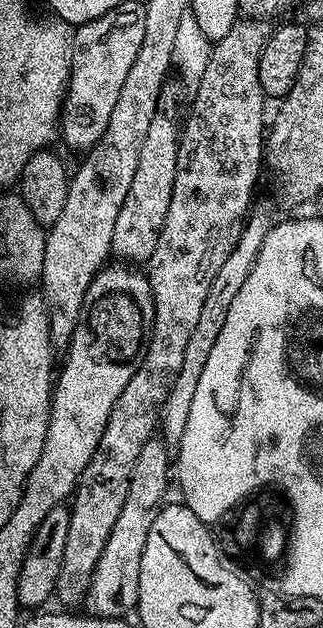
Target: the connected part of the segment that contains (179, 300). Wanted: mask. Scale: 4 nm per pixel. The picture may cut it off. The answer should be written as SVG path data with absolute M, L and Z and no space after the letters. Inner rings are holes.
M242 17L238 20L231 32L223 36L223 40L212 43L207 72L203 72L192 91L193 111L186 116L185 122L183 118L183 125L179 130L177 171L175 188L171 192L171 208L167 208L167 220L163 220L159 244L155 244L155 252L147 263L147 277L153 293L153 335L143 356L143 364L135 372L135 376L127 380L127 388L119 392L119 400L115 400L115 408L111 408L111 416L107 416L107 428L95 448L95 456L91 456L91 464L83 468L76 491L72 495L67 545L63 547L63 564L59 564L59 580L55 591L56 601L65 605L62 607L73 608L76 607L73 606L76 602L77 605L84 603L95 564L99 564L99 556L103 556L107 536L111 536L111 528L115 528L115 520L119 520L119 512L123 512L123 500L127 500L127 488L131 484L131 472L135 472L139 452L143 452L143 444L154 437L159 426L161 405L171 392L171 384L175 384L179 377L179 368L183 364L191 332L199 320L203 303L207 300L207 292L211 292L215 272L219 272L223 260L231 256L231 248L235 248L241 227L245 225L250 213L249 201L253 198L257 177L263 171L263 143L267 133L267 99L259 84L259 56L271 33L269 24L268 21L255 18Z

